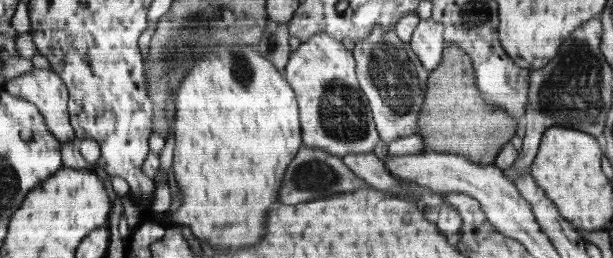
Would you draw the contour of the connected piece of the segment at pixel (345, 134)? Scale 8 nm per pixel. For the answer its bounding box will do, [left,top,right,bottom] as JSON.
[286,33,380,159]

